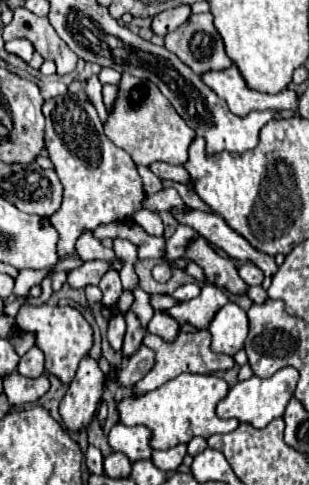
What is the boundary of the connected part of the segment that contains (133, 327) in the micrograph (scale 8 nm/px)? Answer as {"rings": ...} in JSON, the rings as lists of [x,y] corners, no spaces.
{"rings":[[[132,312],[126,314],[126,324],[128,324],[128,328],[126,328],[126,336],[124,336],[122,356],[124,356],[124,358],[130,358],[130,356],[134,356],[134,352],[140,348],[146,330],[140,326],[138,318],[136,318]]]}

